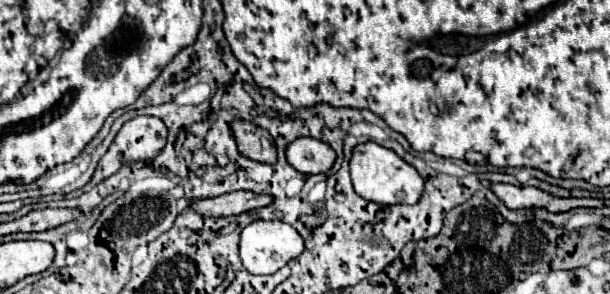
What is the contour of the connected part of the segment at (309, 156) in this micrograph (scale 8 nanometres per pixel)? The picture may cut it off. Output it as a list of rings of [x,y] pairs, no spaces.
[[[311,137],[295,139],[295,143],[287,147],[287,161],[305,175],[327,173],[333,167],[335,159],[337,155],[331,149],[331,145],[319,139],[311,139]]]

